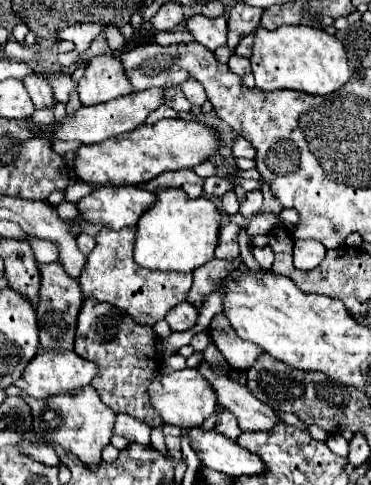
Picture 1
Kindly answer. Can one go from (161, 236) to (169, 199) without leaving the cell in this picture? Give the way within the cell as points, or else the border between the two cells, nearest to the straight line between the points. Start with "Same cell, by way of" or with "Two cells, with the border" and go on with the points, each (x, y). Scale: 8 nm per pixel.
Same cell, by way of (163, 220)

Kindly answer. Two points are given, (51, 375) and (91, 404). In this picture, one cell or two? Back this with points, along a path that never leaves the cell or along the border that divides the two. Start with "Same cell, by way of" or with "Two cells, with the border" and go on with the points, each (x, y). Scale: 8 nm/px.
Two cells, with the border (37, 399), (45, 400), (46, 398), (55, 398), (64, 394), (69, 394), (69, 397), (75, 397), (80, 390), (91, 385)

